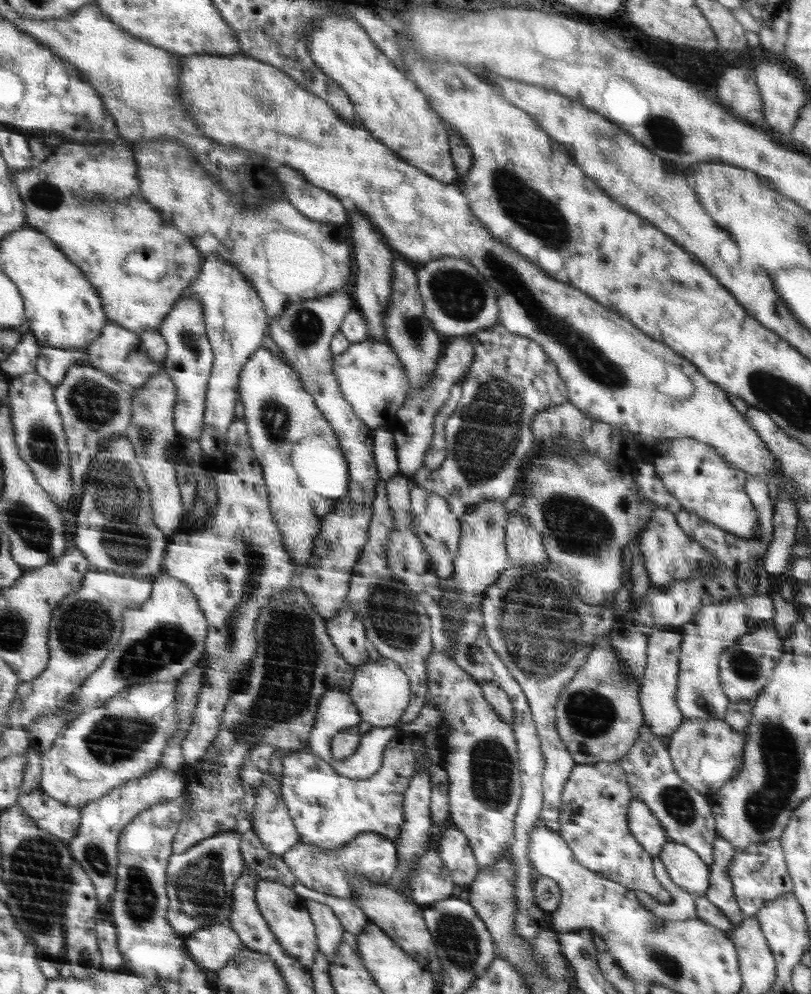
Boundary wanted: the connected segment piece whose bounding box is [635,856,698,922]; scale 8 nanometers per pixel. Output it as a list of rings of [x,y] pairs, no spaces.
[[[658,856],[654,857],[654,873],[666,891],[665,897],[661,900],[655,899],[651,894],[640,889],[637,889],[635,893],[639,903],[655,916],[655,920],[665,922],[665,920],[692,920],[698,918],[696,895],[672,882],[671,875],[668,874],[667,868],[664,867]]]

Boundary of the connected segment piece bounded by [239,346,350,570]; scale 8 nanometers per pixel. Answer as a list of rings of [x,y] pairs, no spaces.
[[[260,346],[255,350],[240,374],[240,400],[244,405],[247,433],[256,458],[262,464],[263,477],[270,492],[271,513],[283,535],[283,545],[290,552],[295,566],[301,570],[307,567],[322,523],[328,513],[335,509],[340,498],[347,494],[350,470],[347,459],[331,423],[318,410],[314,398],[304,390],[300,375],[284,358],[272,354],[271,350]]]

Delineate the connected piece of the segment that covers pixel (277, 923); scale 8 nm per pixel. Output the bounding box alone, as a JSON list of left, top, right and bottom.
[255,878,318,969]

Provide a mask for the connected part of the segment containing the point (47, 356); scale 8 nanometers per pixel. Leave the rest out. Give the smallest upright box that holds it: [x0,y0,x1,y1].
[35,346,87,386]

